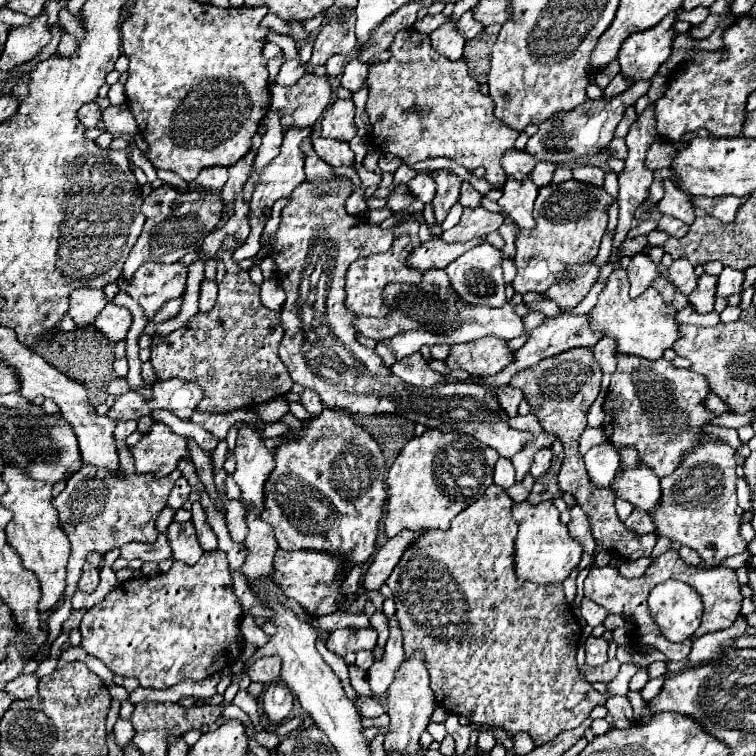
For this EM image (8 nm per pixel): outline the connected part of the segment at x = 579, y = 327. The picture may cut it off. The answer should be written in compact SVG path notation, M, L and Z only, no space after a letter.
M558 314L554 318L546 318L538 328L534 328L530 334L528 334L528 340L526 344L516 352L516 362L512 362L512 366L508 366L508 370L496 374L496 378L482 378L490 384L498 384L498 386L504 386L510 382L512 374L518 372L518 370L524 370L528 366L534 366L538 364L540 360L544 358L550 358L550 356L556 356L564 350L570 350L570 348L578 348L578 346L596 346L596 342L600 338L604 338L606 332L594 332L590 328L590 322L588 322L588 316L580 316L580 314Z

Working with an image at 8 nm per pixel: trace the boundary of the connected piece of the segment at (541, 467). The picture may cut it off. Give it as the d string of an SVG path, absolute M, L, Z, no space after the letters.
M550 448L540 450L540 452L534 456L534 462L532 462L530 474L532 474L534 478L540 478L540 476L550 468L550 460L552 460L552 450L550 450Z

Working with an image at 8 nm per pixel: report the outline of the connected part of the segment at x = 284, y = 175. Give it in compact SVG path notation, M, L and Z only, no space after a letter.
M288 130L288 134L284 134L284 142L282 142L282 150L280 154L260 172L260 178L258 178L258 184L256 184L256 190L252 194L252 202L250 202L250 212L248 212L248 220L250 220L250 236L248 236L248 242L244 242L236 252L234 252L234 258L240 262L240 260L246 260L246 258L254 258L260 250L260 238L262 238L262 230L264 230L264 224L268 220L266 212L272 210L274 202L280 200L280 198L288 198L292 194L292 190L306 180L304 176L304 154L300 150L300 142L304 138L312 136L312 130Z

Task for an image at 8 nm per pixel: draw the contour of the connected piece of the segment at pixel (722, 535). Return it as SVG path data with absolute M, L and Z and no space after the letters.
M706 434L700 440L698 448L694 448L690 454L684 456L678 470L662 480L662 502L660 502L658 510L652 514L652 520L656 524L658 536L668 536L670 540L674 540L682 546L690 546L692 550L696 550L702 556L706 568L714 568L724 558L734 556L738 552L744 552L748 544L738 534L740 516L736 514L736 460L734 460L734 450L724 440L720 440L712 434Z

